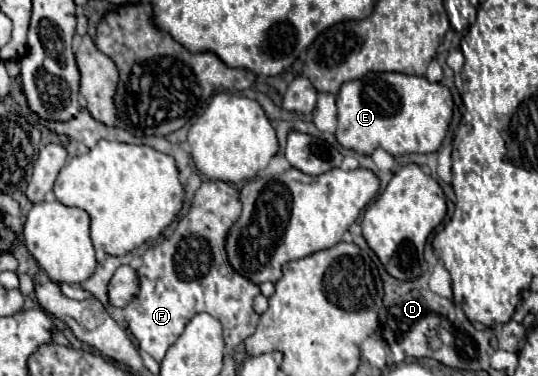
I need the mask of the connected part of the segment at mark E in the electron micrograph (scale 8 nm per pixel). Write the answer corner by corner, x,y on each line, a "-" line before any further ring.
369,73
361,79
349,81
337,93
337,141
361,155
371,155
375,149
385,149
391,155
409,153
435,153
449,129
453,117
453,97
451,91
441,83
429,83
425,77
405,75
405,73

